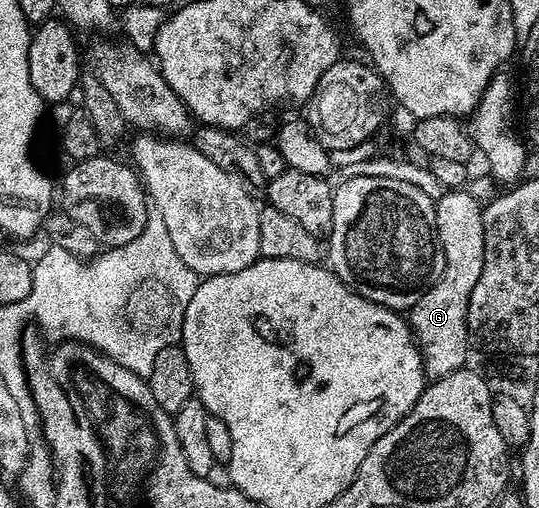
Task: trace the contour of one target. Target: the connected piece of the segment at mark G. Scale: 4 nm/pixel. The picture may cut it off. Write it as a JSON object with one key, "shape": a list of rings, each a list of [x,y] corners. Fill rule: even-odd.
{"shape":[[[449,189],[435,203],[437,212],[437,241],[439,255],[443,262],[439,267],[436,283],[407,312],[407,322],[413,328],[413,337],[417,348],[421,350],[421,361],[425,364],[426,376],[441,379],[447,373],[455,373],[466,366],[465,358],[471,348],[471,336],[467,325],[467,305],[471,305],[471,292],[479,282],[479,273],[483,273],[485,256],[485,230],[483,229],[483,203],[471,195],[468,189]]]}

